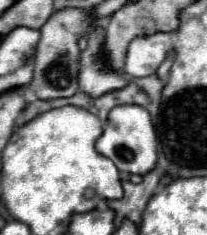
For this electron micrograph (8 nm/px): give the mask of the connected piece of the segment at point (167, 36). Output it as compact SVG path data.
M152 33L136 37L128 47L124 71L132 77L154 75L170 49L172 33Z

